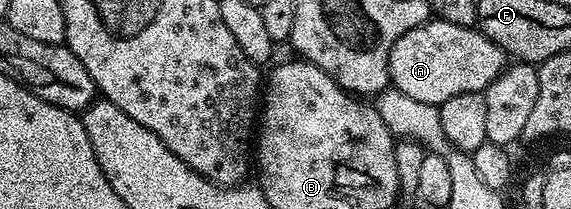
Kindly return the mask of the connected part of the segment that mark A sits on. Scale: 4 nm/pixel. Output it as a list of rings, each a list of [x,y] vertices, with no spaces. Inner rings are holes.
[[[430,20],[419,28],[411,28],[411,32],[403,32],[403,36],[395,40],[389,57],[389,81],[392,89],[411,96],[411,100],[423,100],[423,104],[440,108],[447,100],[451,100],[451,96],[459,96],[463,92],[482,93],[505,71],[506,65],[505,51],[499,49],[480,30],[471,26]]]

